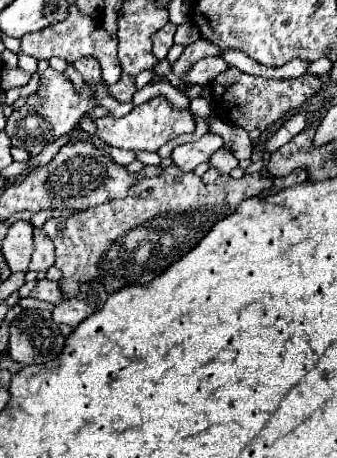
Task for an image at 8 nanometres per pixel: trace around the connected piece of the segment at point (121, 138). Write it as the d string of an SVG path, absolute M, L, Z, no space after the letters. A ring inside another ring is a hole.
M155 96L155 98L147 100L145 104L133 108L123 118L97 118L95 126L97 126L97 136L115 148L157 152L165 142L173 140L175 136L179 136L183 132L191 134L195 130L195 118L189 108L181 108L181 110L173 108L167 98ZM99 130L103 130L103 132L99 132Z

